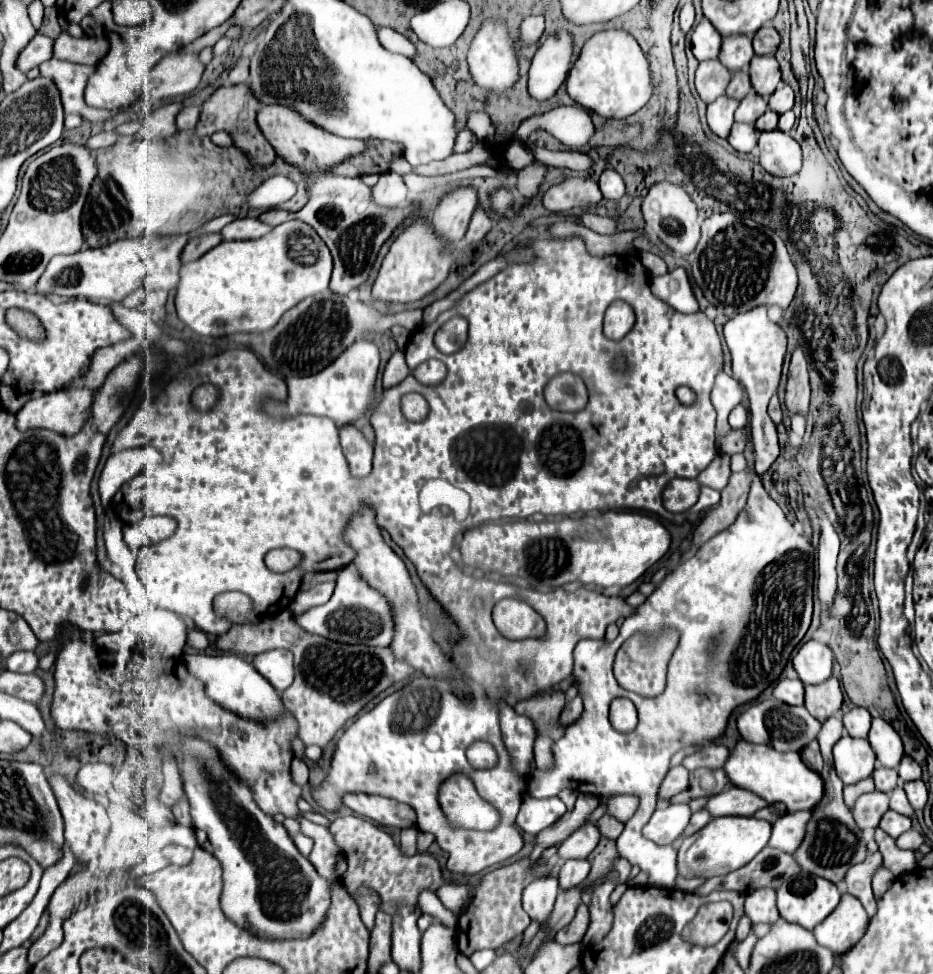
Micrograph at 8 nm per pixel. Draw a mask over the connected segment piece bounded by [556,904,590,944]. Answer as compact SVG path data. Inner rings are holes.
M582 904L582 906L578 908L574 920L556 934L556 940L558 940L560 944L580 942L582 936L586 934L586 930L588 930L588 924L590 924L590 912L588 912L588 906Z

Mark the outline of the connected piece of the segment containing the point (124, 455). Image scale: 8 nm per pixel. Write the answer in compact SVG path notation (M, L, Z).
M132 448L118 452L116 456L110 456L98 482L102 506L108 506L112 496L118 492L118 488L134 478L138 472L144 472L146 468L156 468L160 464L160 454L154 448Z

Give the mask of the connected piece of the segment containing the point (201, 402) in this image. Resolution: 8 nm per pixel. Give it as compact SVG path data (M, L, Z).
M206 384L206 386L200 386L200 388L194 392L192 402L194 402L194 406L200 408L200 410L210 410L212 404L216 402L216 396L218 396L216 388L210 386L210 384Z

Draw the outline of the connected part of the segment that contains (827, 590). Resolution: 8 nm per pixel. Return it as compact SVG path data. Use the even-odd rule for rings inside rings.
M820 514L822 518L822 534L818 546L818 598L822 608L832 608L834 594L836 594L836 556L840 548L838 534L834 532L832 524Z

